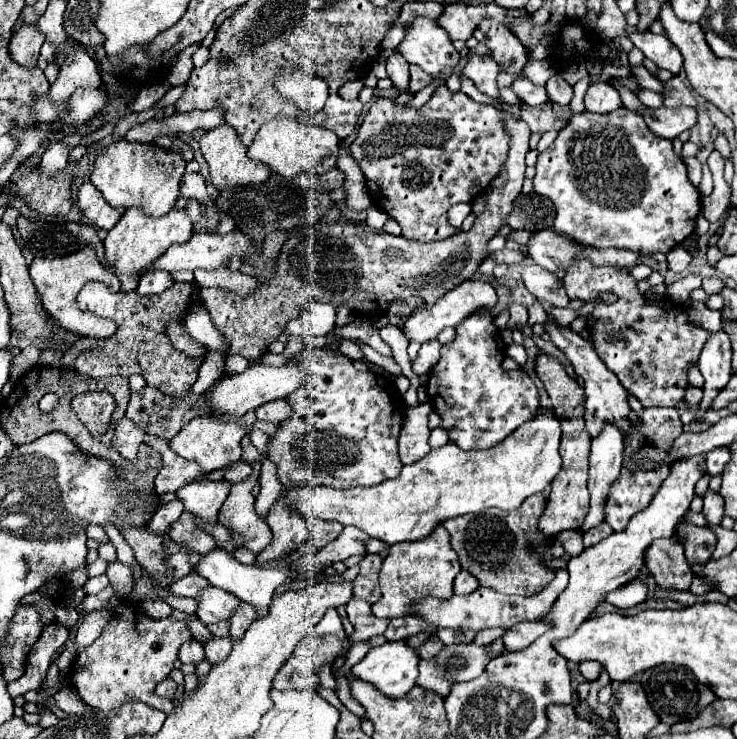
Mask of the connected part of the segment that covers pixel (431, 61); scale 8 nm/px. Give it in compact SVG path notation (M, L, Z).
M416 16L406 26L406 36L398 44L398 50L410 64L420 66L432 76L454 68L460 60L460 52L452 46L448 32L444 32L434 18L426 16Z

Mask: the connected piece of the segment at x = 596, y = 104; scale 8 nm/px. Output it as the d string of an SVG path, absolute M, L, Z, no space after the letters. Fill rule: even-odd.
M608 82L590 84L584 102L586 102L586 110L592 114L608 114L622 106L618 90L614 86L608 86Z

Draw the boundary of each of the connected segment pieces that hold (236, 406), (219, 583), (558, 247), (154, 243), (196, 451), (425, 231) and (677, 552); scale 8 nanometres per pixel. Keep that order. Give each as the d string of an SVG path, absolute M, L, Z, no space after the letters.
M292 362L286 366L266 366L266 364L250 364L242 374L234 374L230 378L224 378L218 382L216 390L212 392L212 406L224 414L228 414L230 418L242 416L248 410L256 410L258 406L272 402L272 400L280 400L286 398L288 394L292 394L296 388L300 388L306 382L306 372L300 364Z
M216 548L212 554L202 556L200 564L196 566L196 572L202 574L212 586L226 590L228 594L234 594L236 598L250 602L256 608L264 608L264 602L272 600L274 590L278 586L282 586L284 582L292 580L292 572L288 568L278 568L278 566L276 568L262 568L258 564L246 566L246 564L240 564L232 554L224 552L222 548Z
M552 228L532 232L524 248L536 264L554 272L558 278L564 278L564 272L570 266L572 258L582 250L580 246L572 246L572 242L566 238L560 238Z
M128 208L118 224L108 232L104 240L106 260L116 272L144 272L168 246L176 242L186 242L192 236L192 222L186 210L170 210L160 218L146 216L140 208Z
M200 416L200 418L194 418L192 422L188 422L170 440L170 448L186 460L196 460L204 472L214 472L214 470L220 470L220 468L240 460L240 454L242 454L240 440L244 434L246 434L244 428L238 426L236 422L220 422L210 416Z
M440 84L432 98L418 110L398 104L388 96L374 98L350 152L364 172L374 206L402 226L402 236L420 242L436 242L454 234L454 228L446 218L448 208L458 202L472 202L486 190L500 166L504 166L508 134L504 134L500 112L492 104L478 104L464 92L450 92L446 84Z
M658 538L644 550L644 562L656 584L666 590L688 590L692 568L684 558L684 548L676 538Z

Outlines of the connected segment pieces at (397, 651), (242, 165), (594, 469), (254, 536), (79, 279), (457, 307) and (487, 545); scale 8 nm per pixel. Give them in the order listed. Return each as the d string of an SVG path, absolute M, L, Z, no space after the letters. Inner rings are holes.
M398 640L398 642L386 642L382 646L372 648L362 662L358 662L356 666L352 666L352 674L372 682L378 690L382 690L382 694L392 696L392 698L400 698L406 692L410 692L416 686L418 680L418 664L420 664L420 656L418 656L418 648L410 646L408 640Z
M220 124L208 130L200 138L200 150L204 154L204 160L210 166L210 182L220 190L234 188L234 186L246 186L246 184L260 184L260 182L266 182L266 178L270 176L270 168L266 164L250 160L246 156L246 146L240 142L236 130L228 124Z
M606 422L604 430L592 438L590 446L590 480L588 480L588 490L590 490L590 512L584 520L584 524L578 528L582 532L598 526L604 522L602 506L604 498L608 496L608 486L616 480L620 466L622 466L622 450L624 450L624 436L622 432Z
M256 466L250 478L230 488L230 494L218 514L218 522L230 530L236 530L244 538L244 548L254 554L260 554L272 542L270 526L254 510L252 488L258 484L258 472L260 470Z
M84 248L78 250L72 256L64 256L64 258L36 258L30 264L30 278L40 294L42 306L46 308L46 312L66 330L80 334L80 336L96 336L96 338L110 338L116 332L116 322L110 318L102 318L96 316L94 312L82 312L78 308L76 296L78 292L88 284L88 282L104 282L112 292L120 292L120 282L118 278L106 270L98 260L96 260L96 252L92 248Z
M464 280L462 284L458 284L456 288L452 288L452 290L448 290L446 294L442 294L440 298L438 298L438 302L436 304L432 304L432 306L422 306L422 308L418 308L416 312L412 312L408 318L406 318L406 322L404 322L404 326L402 326L402 334L406 336L406 340L408 342L426 342L426 340L432 340L432 338L436 338L444 328L454 328L454 326L458 326L462 320L464 320L464 316L468 316L470 312L474 312L474 310L478 310L478 308L484 308L484 306L494 306L496 304L496 290L494 290L494 286L492 284L488 284L488 282L480 282L480 280Z
M536 494L536 496L528 498L528 500L526 500L518 510L512 510L512 512L502 512L502 510L484 510L484 512L480 512L480 514L464 514L464 516L448 518L448 520L444 520L442 524L444 524L444 528L448 530L448 534L450 534L450 538L452 538L452 548L456 550L456 554L458 554L458 558L460 558L460 566L462 566L462 570L466 570L466 572L470 572L472 576L476 576L476 578L480 580L480 586L492 588L492 590L496 590L496 592L500 592L500 594L520 594L520 596L528 596L528 594L536 594L536 590L542 590L542 588L544 588L544 586L554 578L554 570L550 570L548 566L544 566L544 564L542 564L542 560L540 560L540 556L542 556L542 548L548 548L548 546L544 546L544 544L546 544L546 542L542 540L544 536L542 536L542 534L538 534L538 528L536 528L538 518L542 516L544 508L546 508L546 498L544 498L544 494Z

